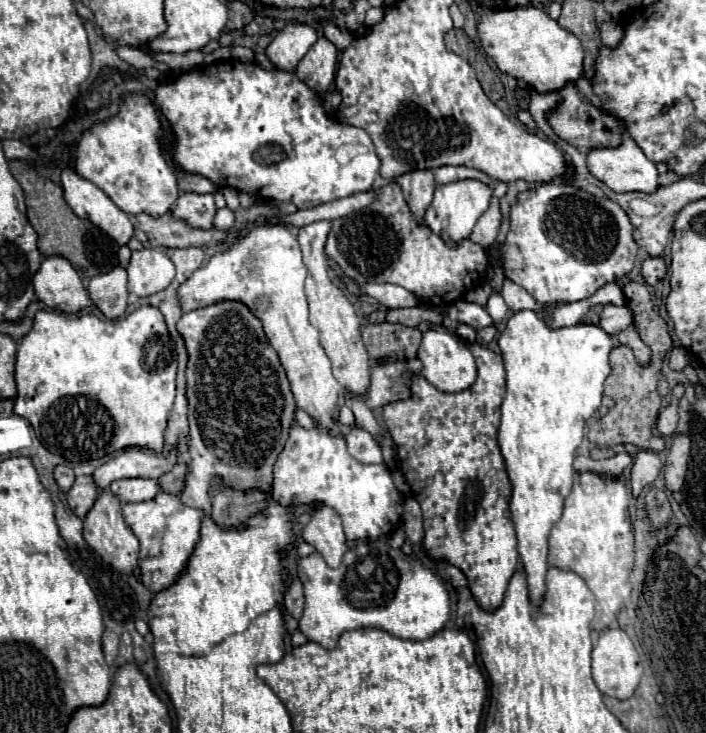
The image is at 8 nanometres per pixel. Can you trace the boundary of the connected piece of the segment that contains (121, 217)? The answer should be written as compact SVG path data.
M64 169L62 187L66 203L80 219L92 221L96 227L108 233L118 245L126 245L132 239L134 227L130 217L124 211L120 211L112 203L112 199L96 185L78 177L74 169Z

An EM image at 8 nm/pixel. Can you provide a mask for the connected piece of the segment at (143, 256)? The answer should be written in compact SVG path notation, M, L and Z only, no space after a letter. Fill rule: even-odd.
M160 249L134 251L126 271L128 291L136 297L148 297L164 291L174 279L174 263Z

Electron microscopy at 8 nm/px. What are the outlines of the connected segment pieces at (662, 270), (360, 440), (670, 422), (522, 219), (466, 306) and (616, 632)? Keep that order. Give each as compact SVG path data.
M648 257L642 265L642 275L648 285L656 285L666 275L666 263L662 257Z
M354 427L344 439L348 443L350 455L354 455L354 459L360 463L382 463L382 451L368 431Z
M672 399L670 405L662 411L662 415L658 417L658 431L664 435L664 437L670 437L676 433L676 423L678 423L678 399Z
M540 183L536 187L524 191L518 195L518 201L512 205L510 209L510 231L508 231L508 237L506 237L506 243L502 247L502 259L504 259L504 273L508 279L512 279L514 283L522 285L528 293L532 293L540 303L568 303L568 301L582 301L582 299L588 299L592 297L602 285L606 283L614 283L616 279L620 279L622 275L626 275L632 267L634 267L634 259L636 259L636 243L634 243L634 237L632 237L632 223L628 219L628 215L622 211L622 207L610 199L596 199L594 195L574 187L574 185L556 185L556 183Z
M457 301L447 309L448 317L459 323L466 323L474 329L482 329L492 325L490 315L486 313L484 307L476 303L466 303L466 301Z
M620 627L606 629L600 633L598 643L592 651L592 675L594 675L596 687L604 695L610 695L616 699L628 699L636 691L640 677L642 677L642 661L640 661L640 655L638 655L632 639Z

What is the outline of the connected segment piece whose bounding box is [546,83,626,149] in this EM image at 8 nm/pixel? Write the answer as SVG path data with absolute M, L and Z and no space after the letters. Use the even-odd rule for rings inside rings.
M568 83L566 87L558 89L560 95L560 103L554 111L546 113L546 119L550 123L550 127L554 129L554 133L564 139L566 143L578 147L588 147L588 149L596 149L596 147L618 147L622 141L622 131L626 129L626 123L598 107L594 107L592 103L580 99L576 83Z

